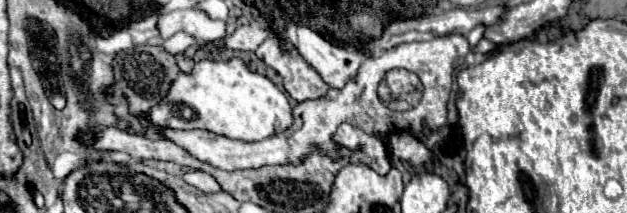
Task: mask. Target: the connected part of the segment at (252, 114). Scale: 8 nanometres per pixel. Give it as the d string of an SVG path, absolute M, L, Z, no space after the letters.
M230 58L226 62L200 60L190 74L178 72L174 84L170 84L170 92L150 108L146 118L156 128L200 128L234 140L256 142L290 128L292 106L276 84L264 74L252 72L242 58Z

